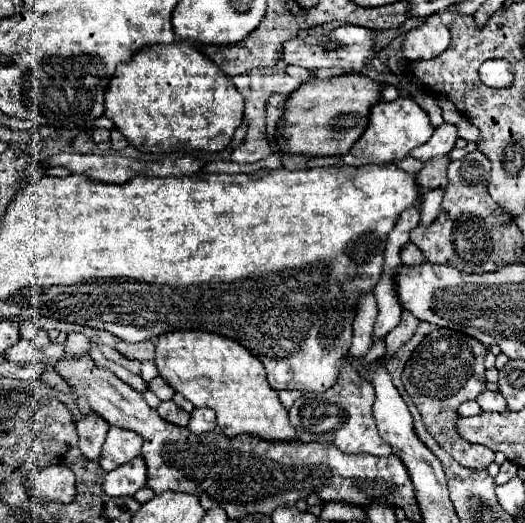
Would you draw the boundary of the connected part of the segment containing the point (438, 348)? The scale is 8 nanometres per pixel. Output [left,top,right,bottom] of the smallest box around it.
[402,329,494,469]

